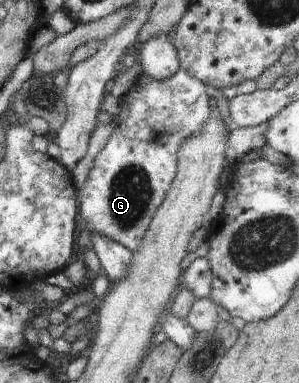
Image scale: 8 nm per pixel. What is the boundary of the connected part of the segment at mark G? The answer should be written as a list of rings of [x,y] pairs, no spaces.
[[[183,66],[169,81],[159,81],[144,74],[121,98],[122,110],[115,118],[115,133],[103,153],[97,157],[85,187],[80,190],[81,215],[89,225],[91,236],[99,231],[99,235],[115,239],[134,253],[141,251],[141,245],[177,179],[182,147],[212,120],[214,108],[209,98],[207,84]]]

